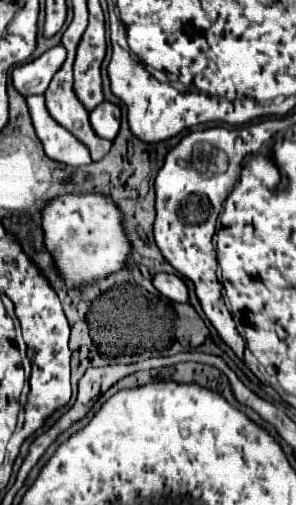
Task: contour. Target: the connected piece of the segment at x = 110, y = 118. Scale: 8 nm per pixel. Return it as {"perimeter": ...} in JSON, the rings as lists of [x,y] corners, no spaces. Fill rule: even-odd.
{"perimeter":[[[106,101],[100,103],[90,113],[90,125],[98,137],[112,141],[120,129],[120,109]]]}

